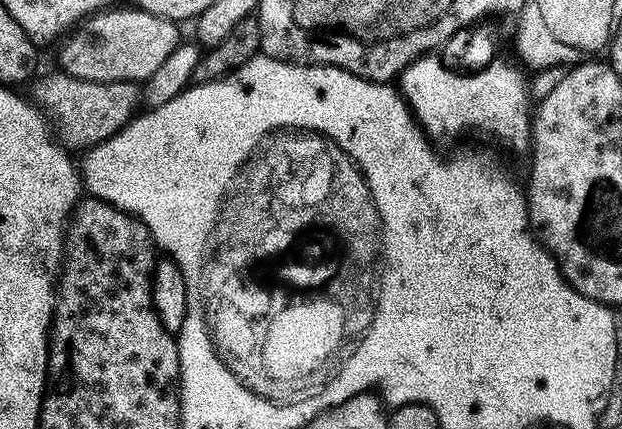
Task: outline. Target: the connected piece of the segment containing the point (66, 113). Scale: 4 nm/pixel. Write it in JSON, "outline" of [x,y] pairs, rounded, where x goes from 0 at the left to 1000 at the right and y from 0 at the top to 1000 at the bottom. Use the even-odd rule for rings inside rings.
{"outline":[[[87,163],[80,177],[64,177],[61,175],[51,189],[51,196],[55,196],[50,231],[72,263],[90,324],[106,347],[119,350],[117,345],[130,345],[129,350],[141,350],[151,345],[159,331],[183,317],[199,289],[207,287],[214,277],[222,259],[223,205],[215,191],[146,191],[133,182],[109,177],[109,172],[96,163]]]}

